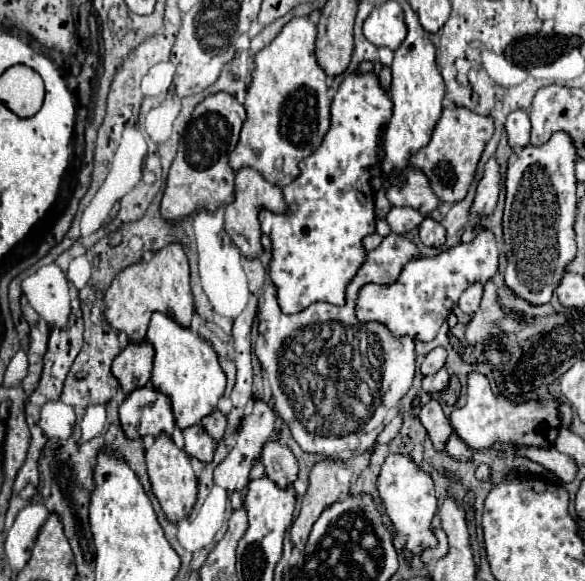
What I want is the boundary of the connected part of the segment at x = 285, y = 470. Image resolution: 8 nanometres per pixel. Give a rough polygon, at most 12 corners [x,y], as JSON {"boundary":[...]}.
{"boundary":[[269,440],[261,462],[279,486],[297,480],[297,460],[289,446]]}

